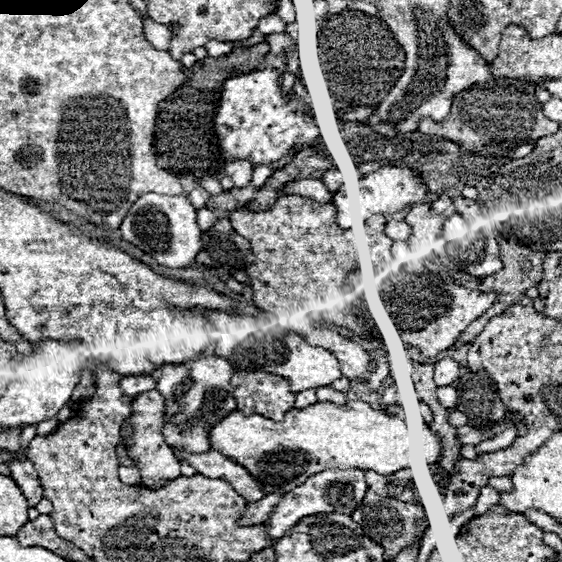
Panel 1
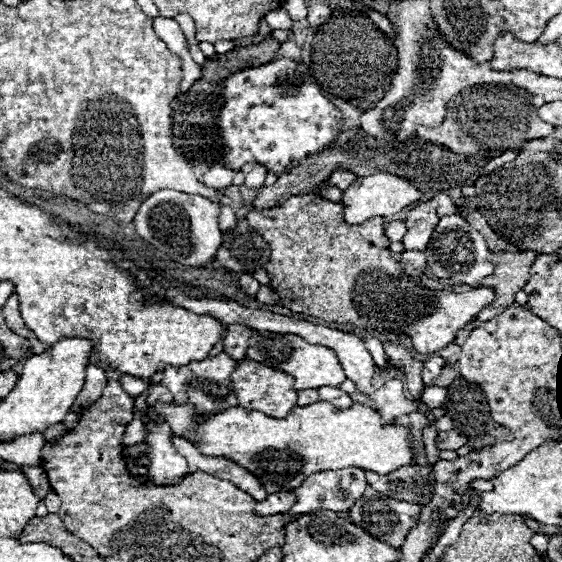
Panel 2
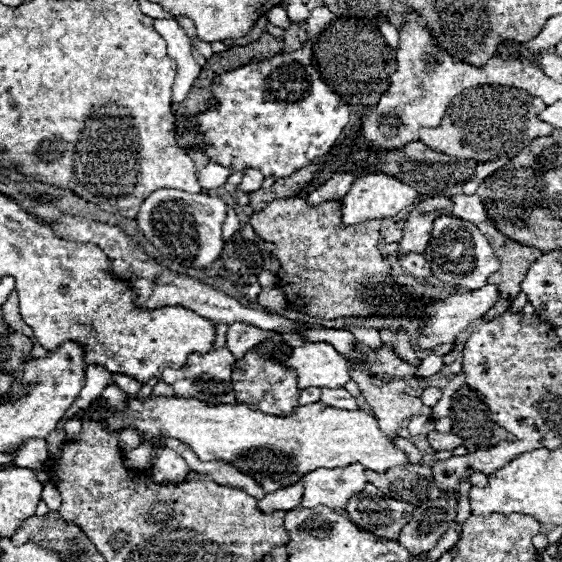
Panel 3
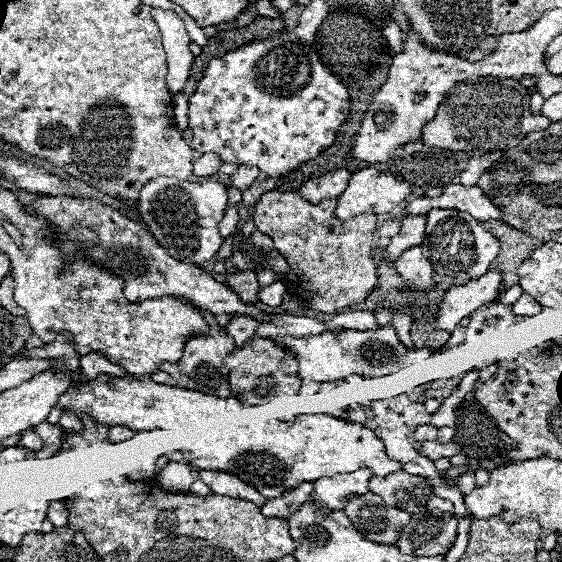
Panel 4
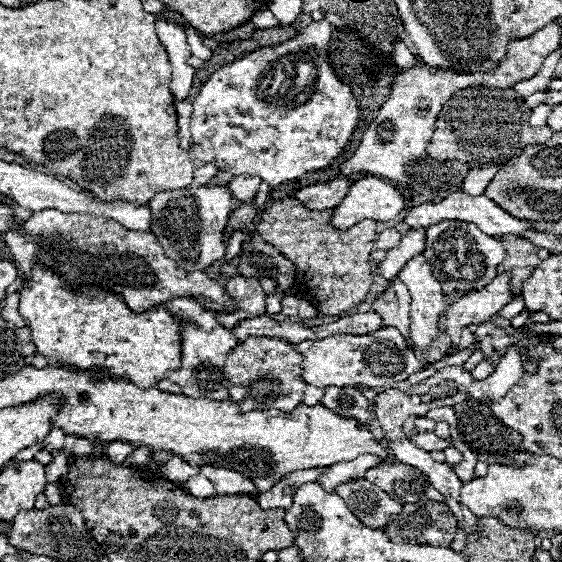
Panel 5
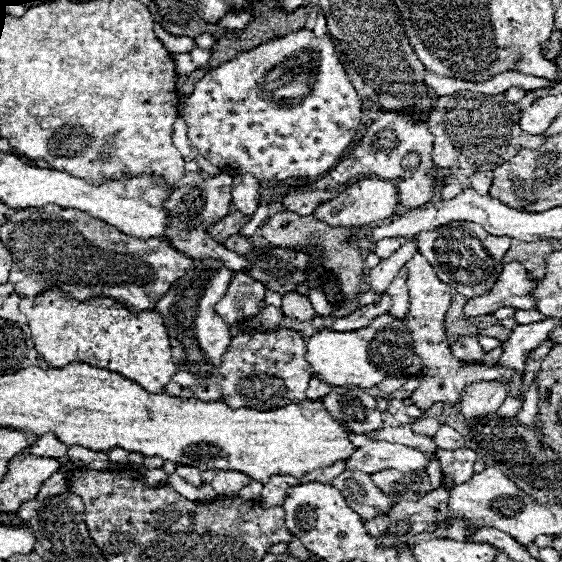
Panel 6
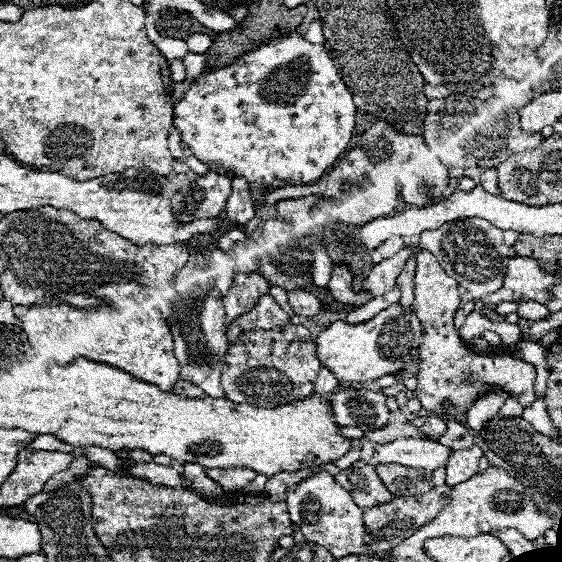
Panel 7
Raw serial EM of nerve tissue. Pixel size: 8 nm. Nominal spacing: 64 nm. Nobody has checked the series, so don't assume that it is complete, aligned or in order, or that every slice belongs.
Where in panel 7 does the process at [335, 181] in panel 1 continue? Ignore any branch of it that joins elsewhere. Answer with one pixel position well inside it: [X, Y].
[297, 211]

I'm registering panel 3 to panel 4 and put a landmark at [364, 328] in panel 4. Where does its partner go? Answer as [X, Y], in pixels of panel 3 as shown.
[366, 334]

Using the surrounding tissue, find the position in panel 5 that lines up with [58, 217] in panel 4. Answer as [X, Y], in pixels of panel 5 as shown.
[63, 233]

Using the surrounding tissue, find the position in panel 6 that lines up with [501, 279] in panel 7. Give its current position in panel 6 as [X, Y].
[496, 283]

